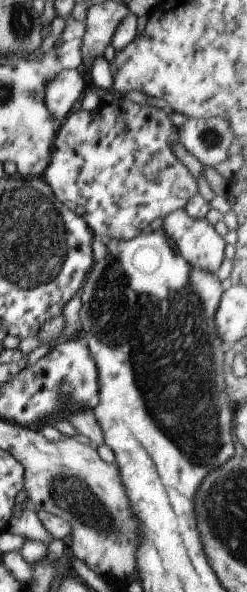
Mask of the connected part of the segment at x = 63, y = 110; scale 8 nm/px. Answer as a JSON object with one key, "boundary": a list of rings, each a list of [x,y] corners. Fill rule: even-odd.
{"boundary":[[[83,69],[59,71],[44,88],[44,103],[57,123],[62,122],[78,106],[87,90],[82,72]]]}

